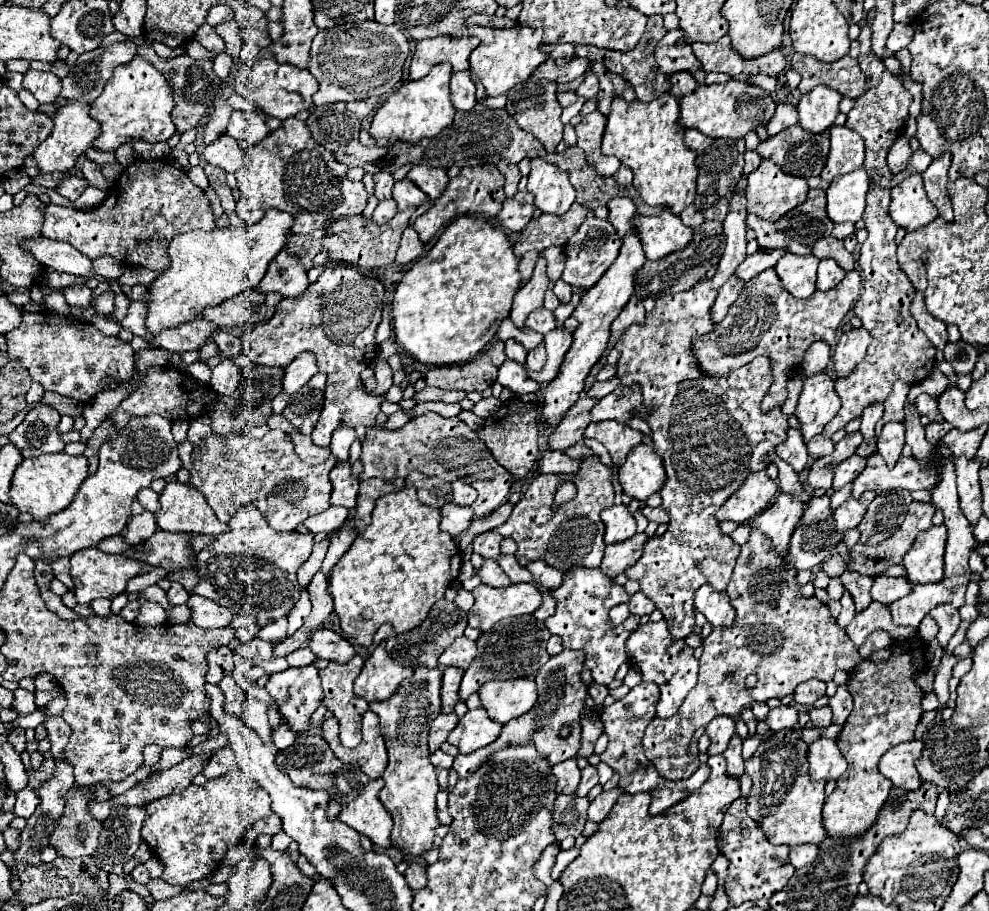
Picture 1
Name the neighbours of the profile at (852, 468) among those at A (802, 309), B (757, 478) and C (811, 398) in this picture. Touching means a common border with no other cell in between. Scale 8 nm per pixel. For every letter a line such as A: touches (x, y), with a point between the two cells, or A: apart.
A: apart
B: apart
C: apart

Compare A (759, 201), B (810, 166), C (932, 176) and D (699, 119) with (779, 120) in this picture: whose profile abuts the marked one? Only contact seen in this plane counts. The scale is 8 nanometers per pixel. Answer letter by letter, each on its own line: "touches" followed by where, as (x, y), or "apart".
A: apart
B: touches (783, 129)
C: apart
D: touches (771, 116)

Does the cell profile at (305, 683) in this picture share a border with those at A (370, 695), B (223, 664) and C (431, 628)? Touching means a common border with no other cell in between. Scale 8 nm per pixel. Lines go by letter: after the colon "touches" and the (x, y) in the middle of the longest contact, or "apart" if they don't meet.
A: apart
B: apart
C: apart

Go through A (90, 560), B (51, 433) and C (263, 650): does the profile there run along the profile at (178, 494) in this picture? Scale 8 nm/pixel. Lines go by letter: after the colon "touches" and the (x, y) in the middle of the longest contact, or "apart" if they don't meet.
A: apart
B: apart
C: apart

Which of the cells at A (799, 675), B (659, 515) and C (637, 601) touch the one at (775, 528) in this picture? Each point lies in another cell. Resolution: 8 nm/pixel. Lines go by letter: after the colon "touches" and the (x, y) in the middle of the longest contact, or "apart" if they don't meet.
A: touches (770, 540)
B: apart
C: apart

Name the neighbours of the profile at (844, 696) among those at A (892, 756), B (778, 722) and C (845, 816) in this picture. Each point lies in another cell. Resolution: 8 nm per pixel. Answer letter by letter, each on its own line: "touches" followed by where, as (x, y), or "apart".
A: apart
B: apart
C: touches (852, 702)

